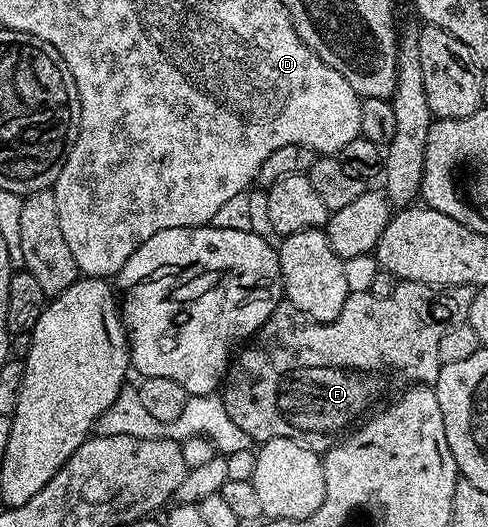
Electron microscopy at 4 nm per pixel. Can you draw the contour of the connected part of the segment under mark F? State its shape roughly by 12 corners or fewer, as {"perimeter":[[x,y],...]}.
{"perimeter":[[409,279],[315,323],[281,301],[233,358],[230,421],[329,451],[435,384],[467,290]]}

